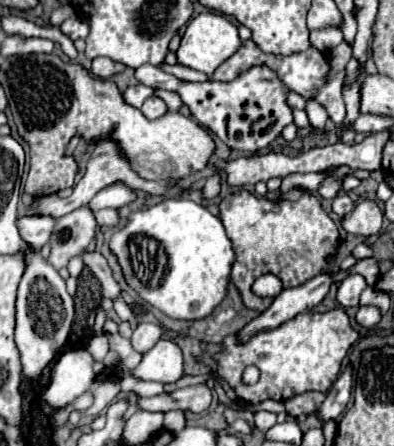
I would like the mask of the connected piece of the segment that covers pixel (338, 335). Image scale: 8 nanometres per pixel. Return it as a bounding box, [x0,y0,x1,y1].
[215,309,357,405]

